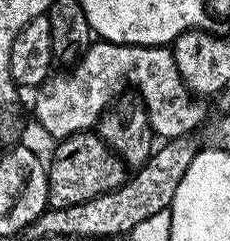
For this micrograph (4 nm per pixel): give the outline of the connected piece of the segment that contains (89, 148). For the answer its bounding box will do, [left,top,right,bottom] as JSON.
[47,131,126,208]

